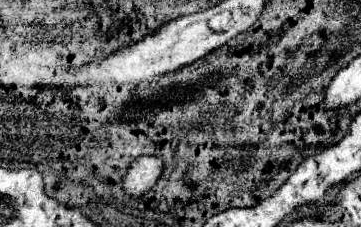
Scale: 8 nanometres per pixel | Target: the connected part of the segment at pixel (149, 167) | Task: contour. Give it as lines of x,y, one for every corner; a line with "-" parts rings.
143,155
129,163
123,177
123,193
131,199
141,199
161,177
163,161
155,155

